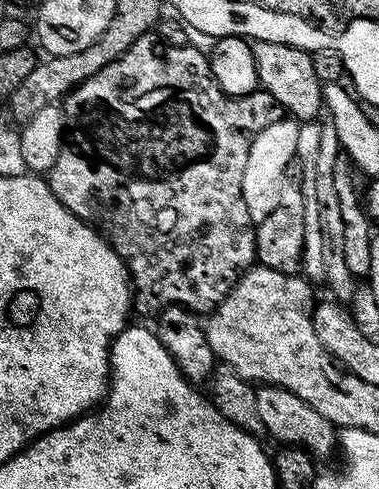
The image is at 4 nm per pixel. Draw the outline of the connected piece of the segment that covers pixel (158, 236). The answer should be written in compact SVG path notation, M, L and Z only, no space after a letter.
M156 34L144 35L139 37L139 41L135 41L135 45L131 45L131 49L127 49L127 53L123 53L118 59L111 61L111 65L107 65L99 73L80 83L74 91L70 91L63 100L63 110L74 147L62 146L61 155L47 172L49 188L59 197L61 203L83 221L92 221L100 225L109 241L127 260L127 266L135 276L136 290L137 287L141 290L138 295L136 292L132 296L131 303L132 306L137 306L141 315L152 316L160 312L163 305L180 305L194 313L212 313L231 293L241 276L254 266L258 258L255 216L249 211L243 195L244 170L247 166L249 146L255 134L252 107L247 101L225 95L213 79L208 54L193 46L170 46L165 39Z

